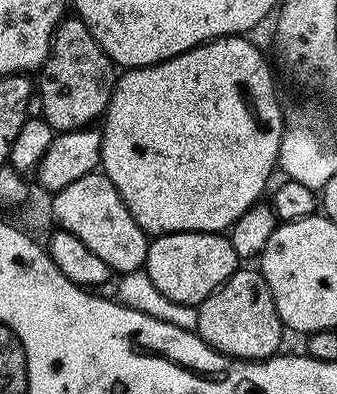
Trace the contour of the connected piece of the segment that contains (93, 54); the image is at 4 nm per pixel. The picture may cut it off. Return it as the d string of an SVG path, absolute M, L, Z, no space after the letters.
M65 16L61 18L52 34L52 47L48 49L48 58L44 61L38 77L38 97L42 102L41 115L50 124L53 132L65 130L83 130L91 127L92 122L101 117L107 111L108 102L112 98L112 90L116 87L118 77L117 67L106 51L94 40L90 28L79 16Z

